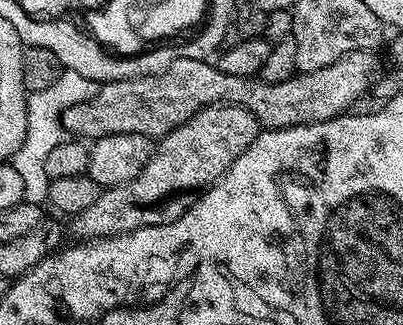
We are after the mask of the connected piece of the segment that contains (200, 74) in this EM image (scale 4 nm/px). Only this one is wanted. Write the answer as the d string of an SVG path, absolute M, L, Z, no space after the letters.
M373 50L350 51L340 56L332 65L324 65L324 69L296 73L288 81L263 83L258 77L232 77L232 73L224 73L213 62L206 59L177 59L172 61L163 71L154 75L138 75L135 79L111 79L103 82L88 101L80 105L72 105L62 115L62 130L74 137L86 141L103 139L109 135L120 133L136 133L161 137L172 129L184 125L195 113L205 107L215 107L218 103L231 103L237 107L248 109L258 119L263 128L279 131L285 127L308 125L335 119L337 115L347 114L357 99L371 94L372 88L380 74L378 59Z

